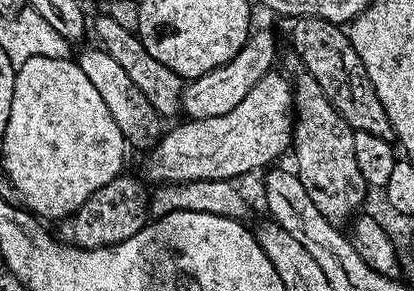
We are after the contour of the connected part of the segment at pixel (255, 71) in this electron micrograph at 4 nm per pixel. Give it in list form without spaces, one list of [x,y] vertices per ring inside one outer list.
[[[255,29],[250,38],[246,41],[246,46],[228,60],[220,68],[208,72],[199,78],[191,78],[183,85],[181,89],[181,113],[187,119],[211,118],[212,116],[224,116],[224,112],[232,112],[248,92],[266,74],[275,69],[274,53],[278,46],[274,43],[274,34],[270,30]]]

